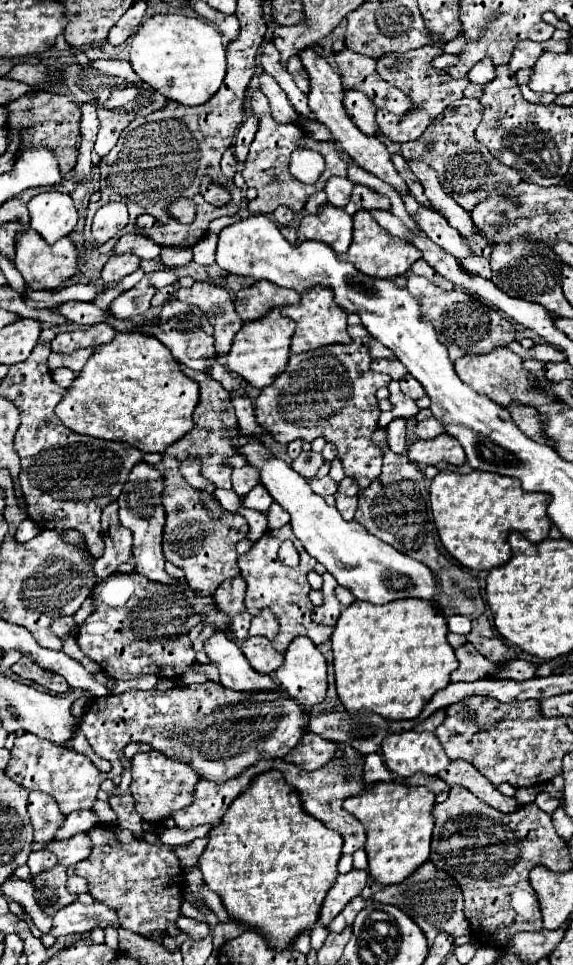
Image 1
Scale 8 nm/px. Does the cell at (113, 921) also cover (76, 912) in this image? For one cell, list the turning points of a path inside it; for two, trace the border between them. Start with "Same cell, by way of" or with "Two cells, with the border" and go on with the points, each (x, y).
Same cell, by way of (78, 910)

